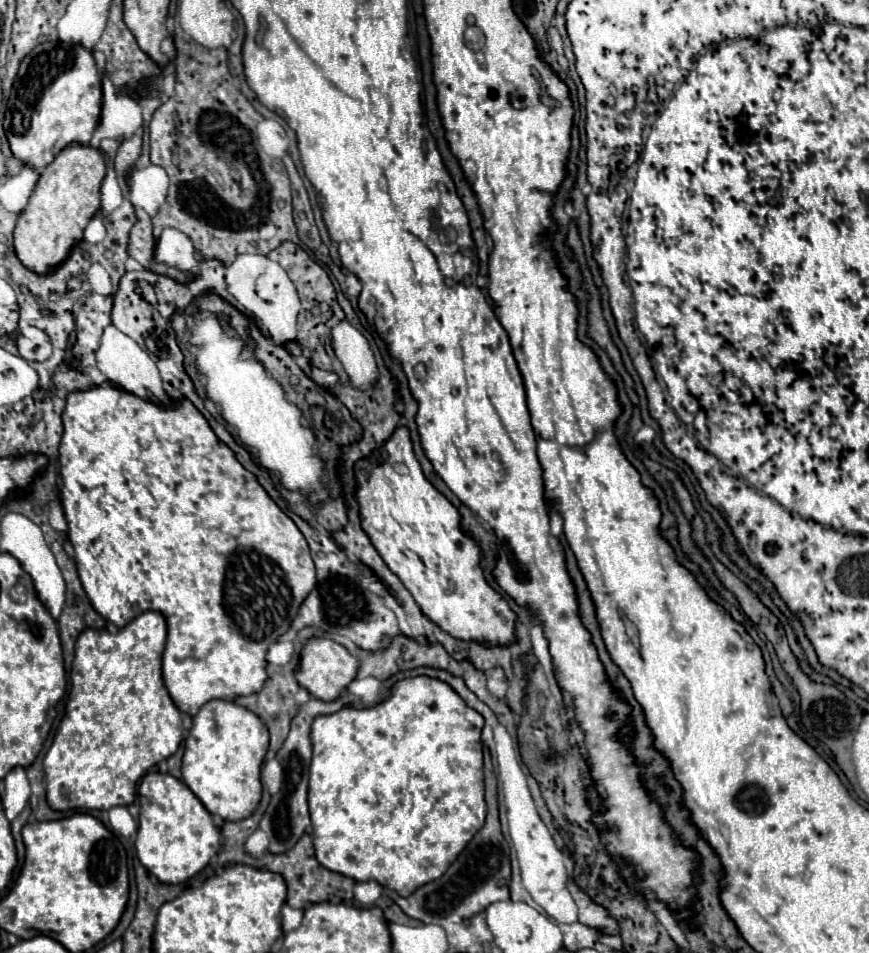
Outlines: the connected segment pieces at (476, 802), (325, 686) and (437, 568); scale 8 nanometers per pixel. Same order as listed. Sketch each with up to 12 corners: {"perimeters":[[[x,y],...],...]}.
{"perimeters":[[[402,680],[312,724],[316,858],[400,896],[484,826],[484,718]],[[312,638],[296,680],[332,702],[356,678],[358,660],[332,640]],[[398,426],[358,476],[388,568],[450,636],[514,644],[518,614]]]}

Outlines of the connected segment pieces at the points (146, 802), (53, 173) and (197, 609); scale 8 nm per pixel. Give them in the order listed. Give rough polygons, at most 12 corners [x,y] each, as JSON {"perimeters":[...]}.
{"perimeters":[[[148,772],[136,854],[164,884],[196,876],[220,830],[194,792]],[[68,144],[40,172],[14,230],[48,274],[100,210],[106,162]],[[192,402],[62,414],[94,610],[166,618],[188,716],[262,690],[316,586]]]}

